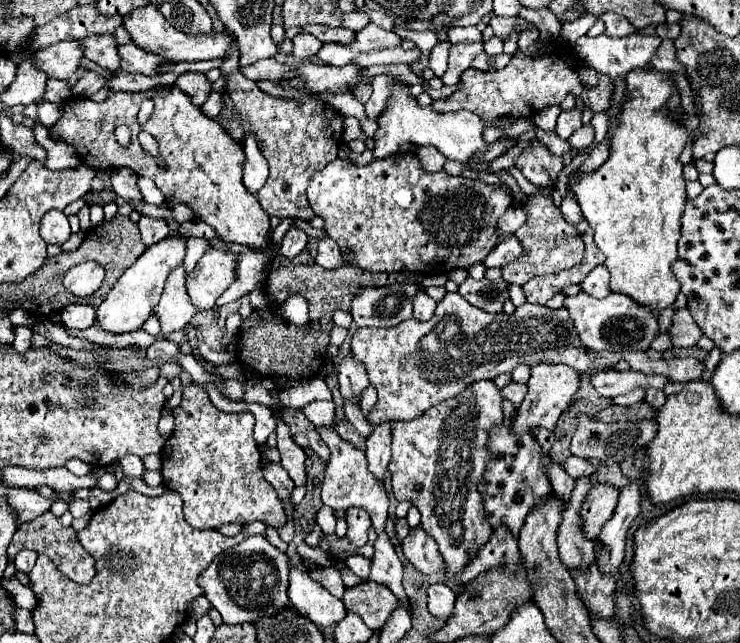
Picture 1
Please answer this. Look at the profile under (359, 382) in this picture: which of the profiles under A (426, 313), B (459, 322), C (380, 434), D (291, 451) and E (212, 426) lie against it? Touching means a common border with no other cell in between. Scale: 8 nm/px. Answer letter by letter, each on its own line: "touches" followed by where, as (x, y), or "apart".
A: apart
B: touches (362, 364)
C: apart
D: apart
E: apart

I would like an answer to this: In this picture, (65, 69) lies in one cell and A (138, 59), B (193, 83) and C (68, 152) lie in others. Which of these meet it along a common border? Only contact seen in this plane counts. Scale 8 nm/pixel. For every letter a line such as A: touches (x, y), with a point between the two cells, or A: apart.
A: apart
B: apart
C: apart

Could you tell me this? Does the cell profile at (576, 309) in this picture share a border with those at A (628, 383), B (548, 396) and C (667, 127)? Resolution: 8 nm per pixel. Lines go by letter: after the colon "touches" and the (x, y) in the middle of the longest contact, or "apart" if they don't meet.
A: apart
B: apart
C: touches (635, 301)

